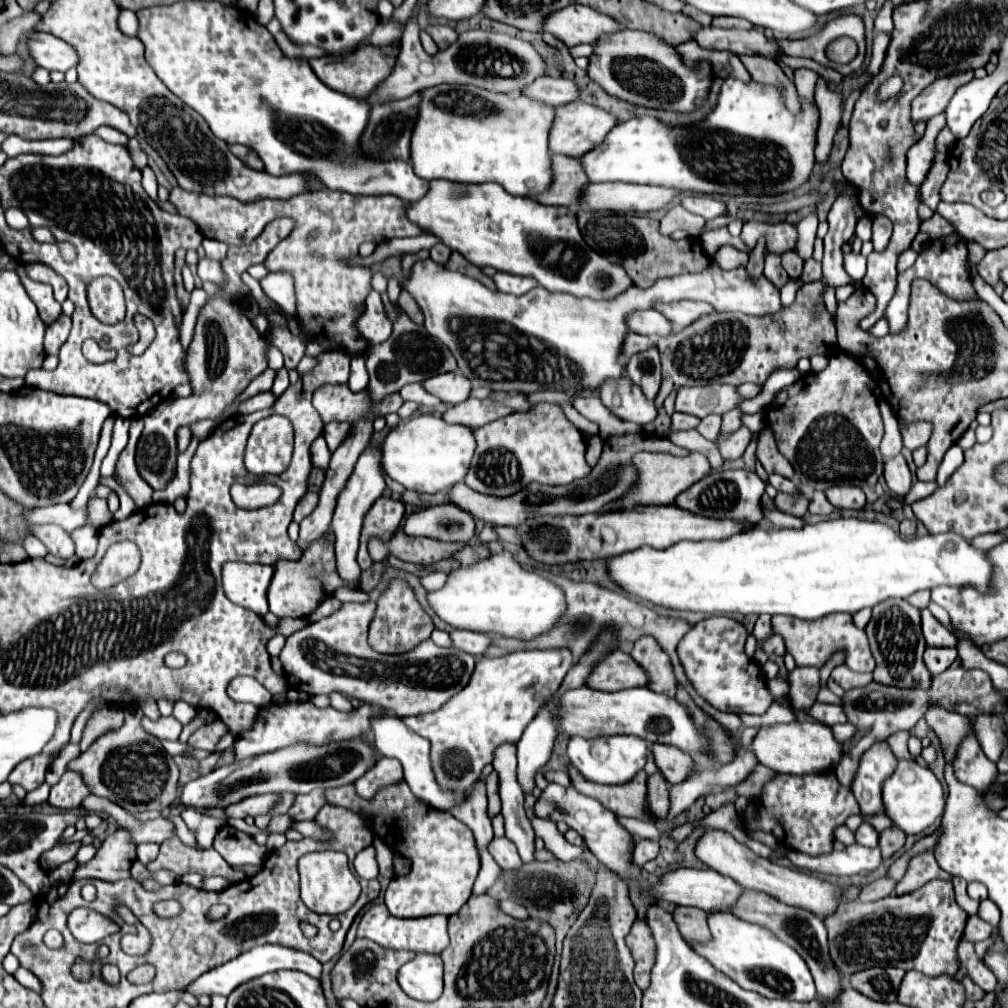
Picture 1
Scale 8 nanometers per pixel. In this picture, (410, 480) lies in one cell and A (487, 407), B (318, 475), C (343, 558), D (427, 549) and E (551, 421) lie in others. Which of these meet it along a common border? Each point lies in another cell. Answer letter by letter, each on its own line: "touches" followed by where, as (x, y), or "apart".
A: touches (453, 423)
B: apart
C: touches (380, 461)
D: apart
E: touches (473, 451)

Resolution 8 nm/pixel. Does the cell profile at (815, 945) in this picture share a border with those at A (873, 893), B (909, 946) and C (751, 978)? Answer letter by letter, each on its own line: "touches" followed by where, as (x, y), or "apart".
A: apart
B: touches (831, 954)
C: touches (785, 944)

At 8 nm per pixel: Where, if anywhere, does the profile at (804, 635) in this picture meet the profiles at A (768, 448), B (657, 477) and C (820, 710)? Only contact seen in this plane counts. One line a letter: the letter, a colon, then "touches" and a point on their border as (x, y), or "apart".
A: apart
B: apart
C: apart

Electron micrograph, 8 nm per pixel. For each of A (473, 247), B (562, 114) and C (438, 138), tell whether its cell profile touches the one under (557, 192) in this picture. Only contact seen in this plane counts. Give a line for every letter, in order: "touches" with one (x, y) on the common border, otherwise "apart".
A: touches (550, 205)
B: touches (572, 156)
C: touches (551, 180)

